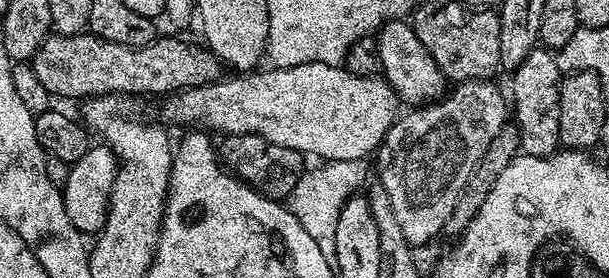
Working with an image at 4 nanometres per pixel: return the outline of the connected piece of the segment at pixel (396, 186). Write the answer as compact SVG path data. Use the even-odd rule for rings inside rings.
M479 80L477 82L459 82L457 85L435 102L429 105L423 105L421 108L411 109L411 114L403 113L401 117L391 126L390 131L386 134L385 140L376 151L376 159L378 158L378 178L382 181L382 190L386 193L388 201L388 209L396 216L396 221L400 223L400 229L404 231L404 240L410 242L411 247L419 248L425 242L430 242L442 229L446 226L446 221L454 214L454 209L458 206L458 201L462 198L462 193L466 190L466 185L470 182L470 177L474 174L474 169L482 162L482 157L490 150L490 145L498 138L498 133L506 126L506 118L508 122L508 98L502 95L502 90L497 86L494 80Z

